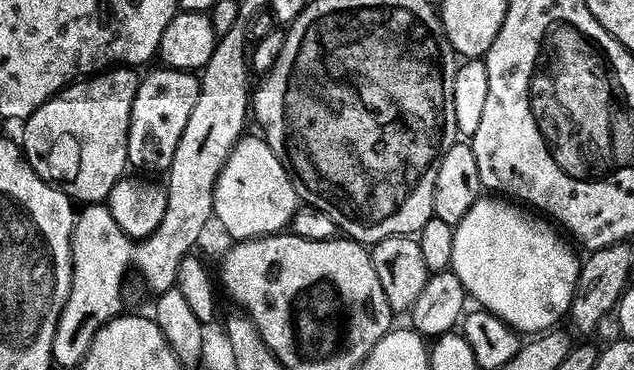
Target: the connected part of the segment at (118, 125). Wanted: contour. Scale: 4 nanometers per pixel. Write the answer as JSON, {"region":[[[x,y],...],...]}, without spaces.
{"region":[[[112,68],[94,78],[86,80],[80,80],[73,86],[67,87],[61,93],[55,95],[54,98],[50,98],[45,105],[41,108],[37,108],[37,112],[33,112],[31,118],[26,119],[22,123],[23,126],[23,138],[21,137],[21,149],[27,156],[27,163],[32,166],[37,172],[37,176],[41,176],[41,180],[45,180],[50,186],[56,186],[59,190],[62,190],[64,194],[69,195],[72,202],[76,204],[103,204],[108,201],[113,192],[113,188],[119,183],[121,177],[121,171],[119,171],[119,165],[125,162],[127,157],[127,145],[129,144],[129,132],[130,132],[130,116],[133,115],[134,100],[137,99],[139,85],[141,83],[140,75],[134,69],[131,68]]]}

